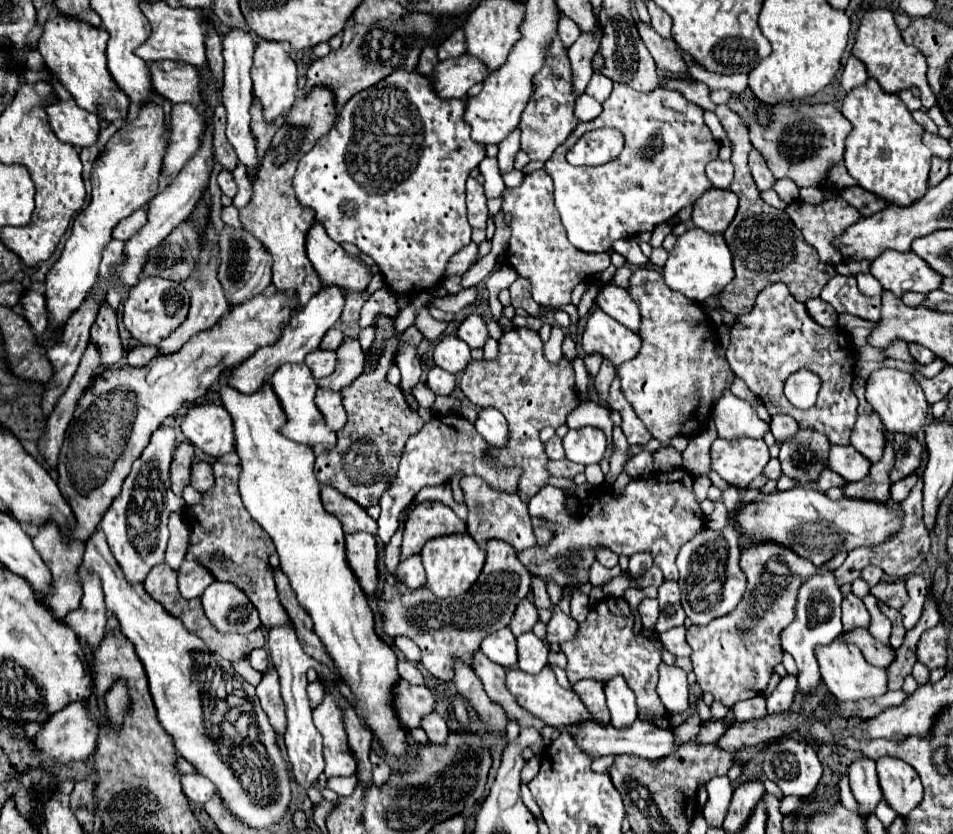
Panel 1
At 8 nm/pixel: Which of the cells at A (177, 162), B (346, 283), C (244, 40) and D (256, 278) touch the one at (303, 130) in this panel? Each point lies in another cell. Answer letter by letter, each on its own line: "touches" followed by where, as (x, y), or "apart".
A: apart
B: touches (308, 256)
C: touches (257, 169)
D: touches (266, 249)

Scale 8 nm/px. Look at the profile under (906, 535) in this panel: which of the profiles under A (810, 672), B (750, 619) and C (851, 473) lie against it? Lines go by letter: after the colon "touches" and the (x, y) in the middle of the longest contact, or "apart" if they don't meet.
A: touches (836, 579)
B: touches (842, 562)
C: apart

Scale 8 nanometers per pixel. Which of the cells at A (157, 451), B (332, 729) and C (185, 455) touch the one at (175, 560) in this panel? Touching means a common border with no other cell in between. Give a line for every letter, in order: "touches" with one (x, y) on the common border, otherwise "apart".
A: touches (169, 533)
B: apart
C: apart

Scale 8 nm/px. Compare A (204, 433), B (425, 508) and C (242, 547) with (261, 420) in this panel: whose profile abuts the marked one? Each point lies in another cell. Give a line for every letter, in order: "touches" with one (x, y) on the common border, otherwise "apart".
A: touches (232, 425)
B: apart
C: touches (250, 514)

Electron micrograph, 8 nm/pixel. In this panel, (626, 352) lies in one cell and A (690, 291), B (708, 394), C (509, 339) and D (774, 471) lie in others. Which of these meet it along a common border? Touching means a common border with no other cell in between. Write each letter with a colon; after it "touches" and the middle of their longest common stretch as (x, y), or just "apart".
A: apart
B: touches (636, 354)
C: apart
D: apart

